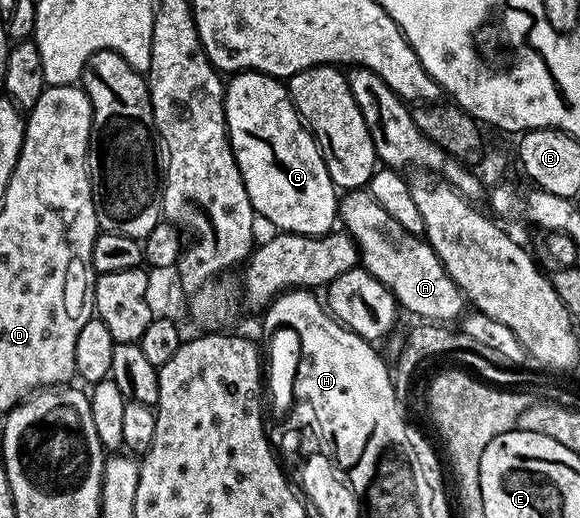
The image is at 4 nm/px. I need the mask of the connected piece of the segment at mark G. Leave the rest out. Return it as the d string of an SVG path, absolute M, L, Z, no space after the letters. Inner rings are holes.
M243 70L231 78L234 79L225 83L226 129L230 132L230 147L236 156L236 164L255 215L259 219L267 218L278 232L315 236L331 233L339 221L340 194L330 178L314 135L290 99L289 89L271 74L259 74L257 70Z

